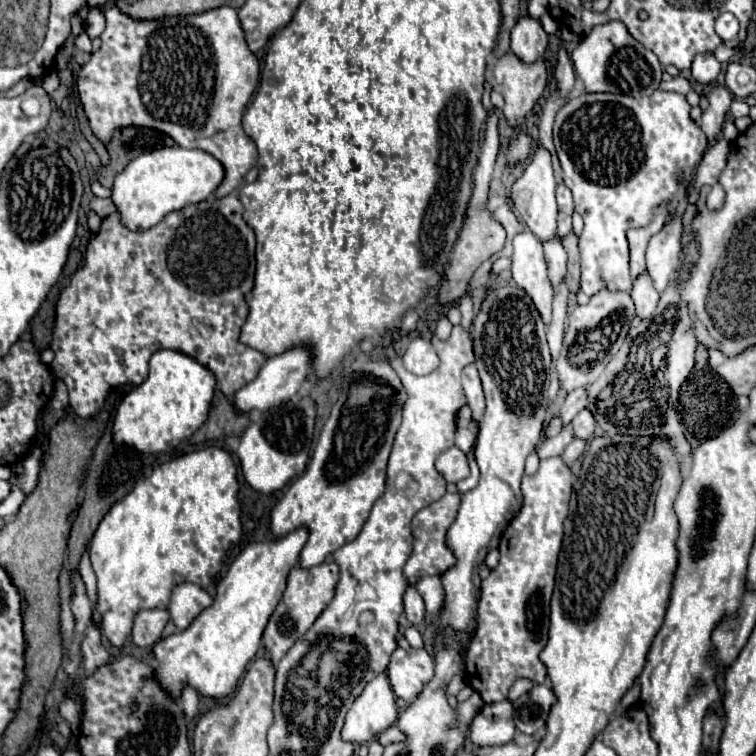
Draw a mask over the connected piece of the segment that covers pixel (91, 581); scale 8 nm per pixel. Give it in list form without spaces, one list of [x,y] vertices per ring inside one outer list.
[[[84,550],[82,554],[82,560],[80,560],[80,574],[82,574],[82,580],[86,584],[86,590],[88,590],[88,598],[92,600],[92,604],[96,602],[96,576],[94,576],[94,570],[90,566],[90,558],[88,558],[88,552]]]

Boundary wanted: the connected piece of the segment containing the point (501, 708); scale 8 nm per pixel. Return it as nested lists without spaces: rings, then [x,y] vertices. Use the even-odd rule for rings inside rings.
[[[502,700],[486,704],[470,726],[470,740],[476,746],[504,746],[514,738],[512,702]]]

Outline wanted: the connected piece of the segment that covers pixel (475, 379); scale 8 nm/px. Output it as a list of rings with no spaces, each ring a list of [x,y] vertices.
[[[468,364],[462,370],[462,388],[468,398],[468,406],[472,408],[472,420],[480,422],[484,416],[484,392],[482,392],[482,382],[474,364]]]

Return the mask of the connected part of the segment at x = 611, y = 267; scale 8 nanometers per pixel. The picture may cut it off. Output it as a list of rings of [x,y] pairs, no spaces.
[[[656,90],[652,96],[644,96],[644,98],[632,98],[626,94],[580,94],[576,98],[570,98],[556,114],[554,120],[554,146],[564,170],[564,184],[572,190],[574,194],[574,204],[576,204],[576,212],[582,214],[584,218],[584,230],[580,234],[580,256],[582,256],[582,280],[580,280],[580,288],[584,294],[594,294],[600,288],[610,288],[610,290],[630,290],[632,288],[632,278],[630,278],[630,270],[628,270],[628,244],[626,244],[626,230],[628,228],[636,228],[636,226],[646,226],[650,222],[652,216],[652,208],[658,206],[664,200],[672,202],[672,214],[674,208],[680,204],[680,200],[684,200],[686,196],[686,184],[680,184],[674,174],[676,170],[684,170],[686,174],[686,182],[692,180],[692,172],[696,168],[696,164],[702,160],[702,154],[708,148],[708,138],[706,134],[696,126],[696,122],[690,118],[690,104],[686,102],[686,96],[676,94],[676,92],[664,92],[664,90]]]

